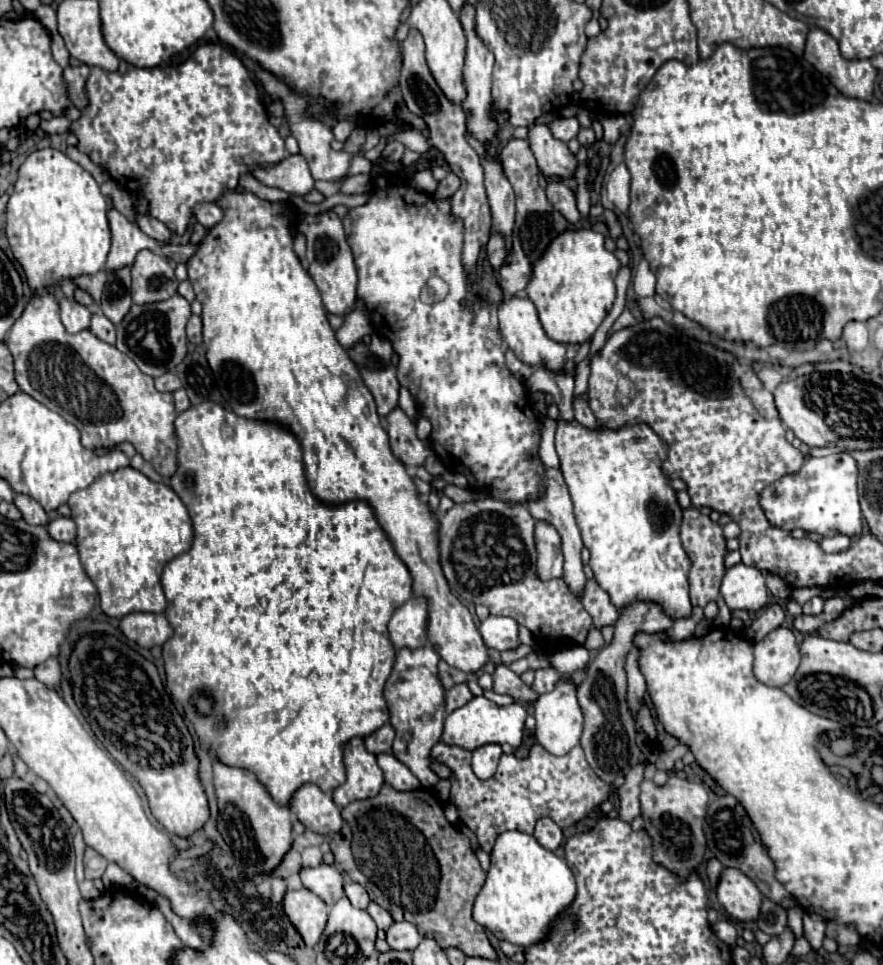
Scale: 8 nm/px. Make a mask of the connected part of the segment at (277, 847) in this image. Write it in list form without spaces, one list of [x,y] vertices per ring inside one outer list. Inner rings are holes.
[[[212,757],[214,767],[214,789],[218,797],[218,829],[224,841],[230,845],[232,853],[240,857],[244,865],[244,875],[268,873],[290,849],[292,841],[292,823],[290,809],[278,805],[268,789],[258,781],[258,777],[248,769],[238,769],[224,765],[218,757]]]

